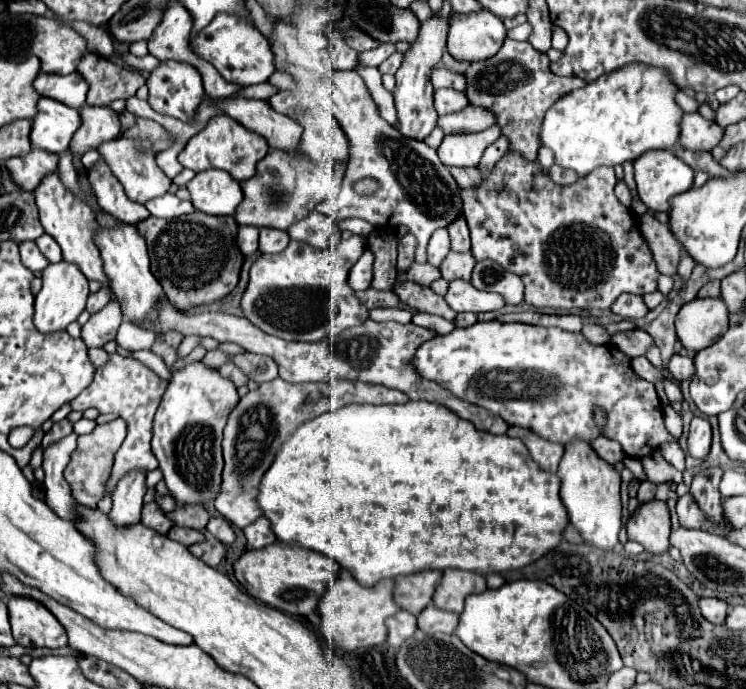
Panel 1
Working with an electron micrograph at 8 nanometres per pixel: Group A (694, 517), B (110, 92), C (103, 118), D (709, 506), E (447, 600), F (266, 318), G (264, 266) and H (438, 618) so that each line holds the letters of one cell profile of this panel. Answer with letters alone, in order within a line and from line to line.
A
B
C
D
E
F G
H

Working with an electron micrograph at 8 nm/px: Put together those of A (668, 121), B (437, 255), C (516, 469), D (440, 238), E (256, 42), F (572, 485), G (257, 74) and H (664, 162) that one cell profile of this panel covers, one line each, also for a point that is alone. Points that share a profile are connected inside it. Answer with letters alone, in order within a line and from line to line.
A
B D
C
E G
F
H

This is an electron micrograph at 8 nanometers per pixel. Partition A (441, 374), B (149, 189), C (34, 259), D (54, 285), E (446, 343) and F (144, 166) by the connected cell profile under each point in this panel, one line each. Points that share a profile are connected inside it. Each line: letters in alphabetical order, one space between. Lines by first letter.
A E
B F
C
D

